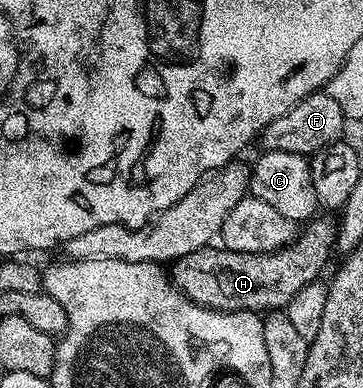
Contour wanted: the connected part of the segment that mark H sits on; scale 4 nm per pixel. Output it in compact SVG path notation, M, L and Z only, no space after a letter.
M320 219L307 221L287 248L263 256L235 252L223 246L194 250L194 254L171 261L170 283L196 304L216 308L219 312L267 314L287 309L290 298L294 298L298 290L321 279L320 271L334 254L337 225Z

